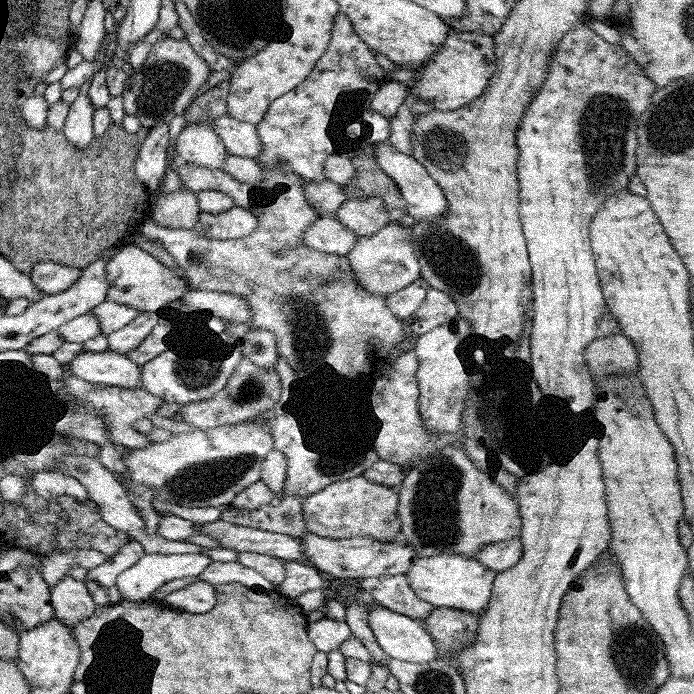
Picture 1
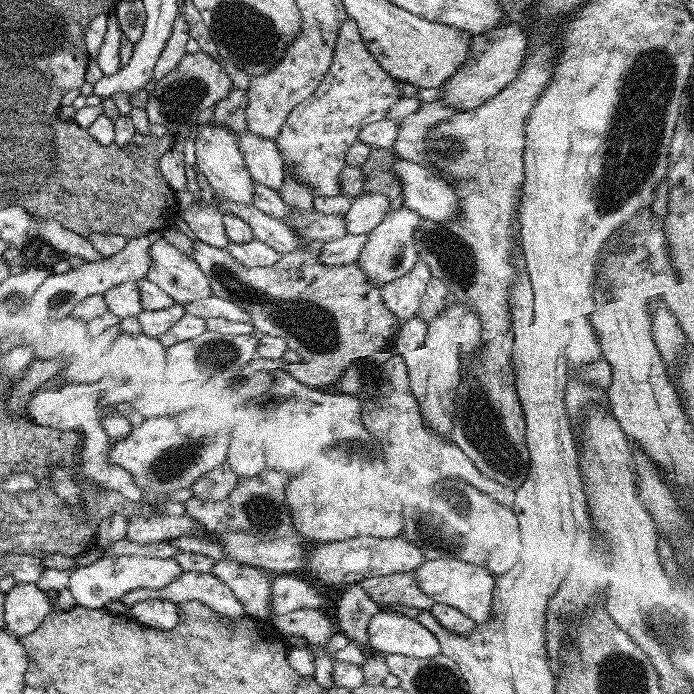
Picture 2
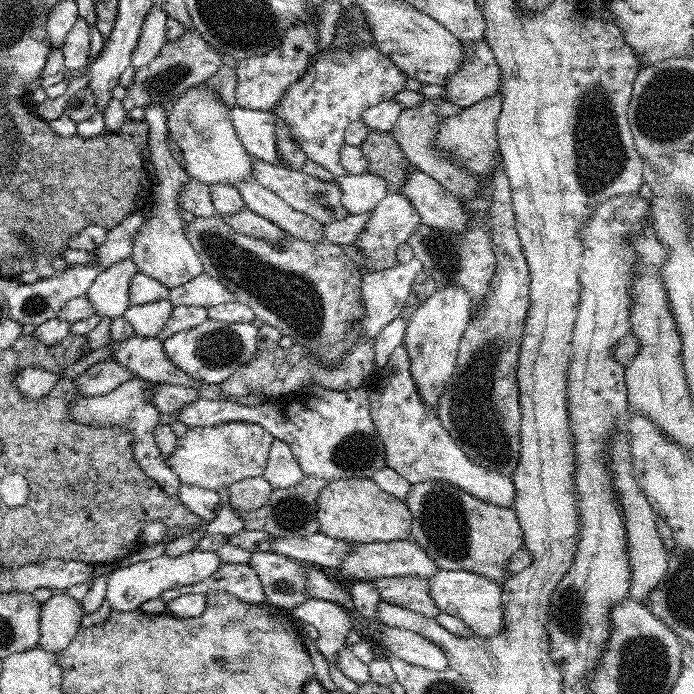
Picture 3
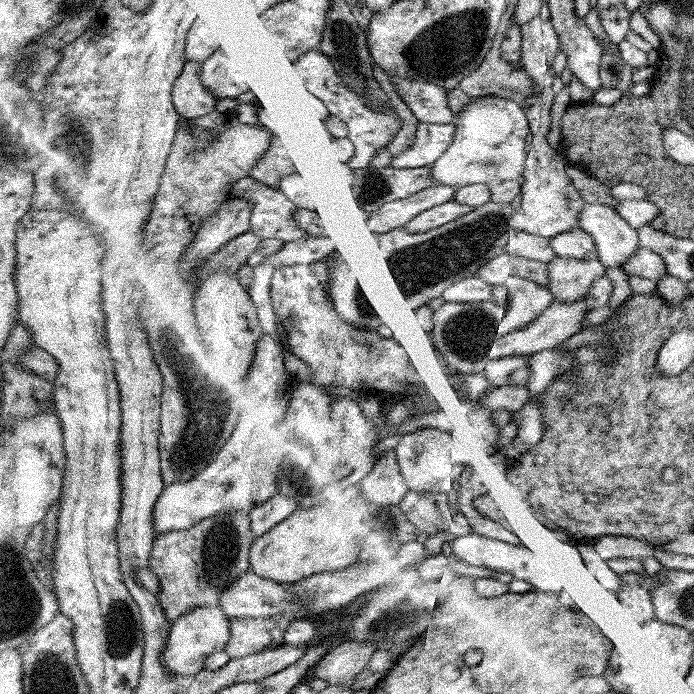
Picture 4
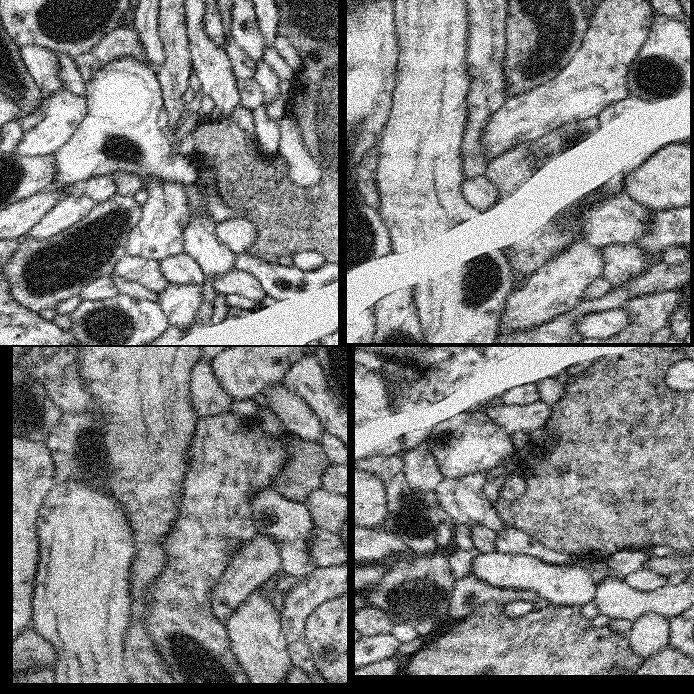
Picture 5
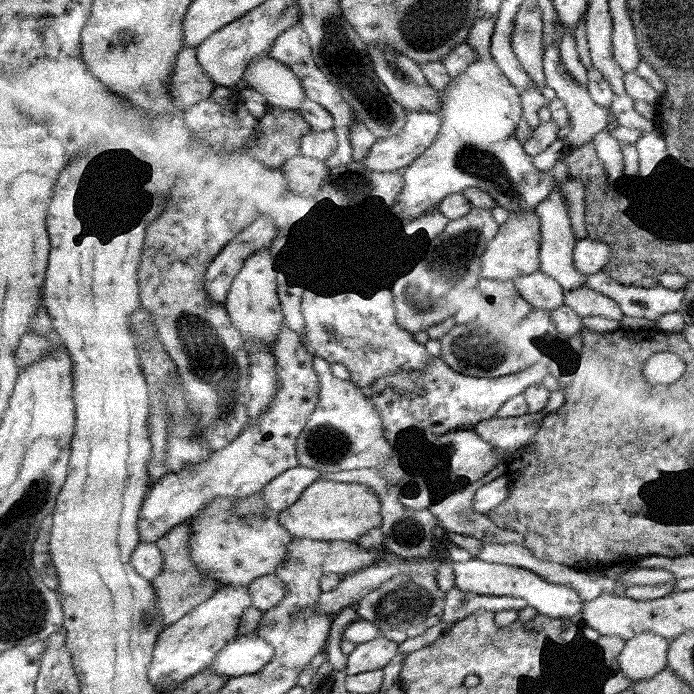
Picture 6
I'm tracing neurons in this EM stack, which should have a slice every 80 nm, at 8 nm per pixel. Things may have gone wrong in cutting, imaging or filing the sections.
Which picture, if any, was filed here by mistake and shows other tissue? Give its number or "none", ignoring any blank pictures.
none

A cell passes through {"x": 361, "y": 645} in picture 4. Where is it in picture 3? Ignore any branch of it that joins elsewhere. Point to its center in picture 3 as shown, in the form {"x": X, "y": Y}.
{"x": 327, "y": 622}

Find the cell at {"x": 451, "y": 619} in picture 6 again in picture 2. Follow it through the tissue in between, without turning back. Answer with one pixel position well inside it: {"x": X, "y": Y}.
{"x": 207, "y": 590}

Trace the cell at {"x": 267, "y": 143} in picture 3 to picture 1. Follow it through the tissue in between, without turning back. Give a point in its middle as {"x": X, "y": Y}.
{"x": 238, "y": 139}

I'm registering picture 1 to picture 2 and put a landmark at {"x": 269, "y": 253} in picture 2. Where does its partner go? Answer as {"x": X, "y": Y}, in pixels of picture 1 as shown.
{"x": 253, "y": 221}

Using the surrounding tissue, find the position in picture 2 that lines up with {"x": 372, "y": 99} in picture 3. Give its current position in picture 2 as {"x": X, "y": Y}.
{"x": 378, "y": 112}

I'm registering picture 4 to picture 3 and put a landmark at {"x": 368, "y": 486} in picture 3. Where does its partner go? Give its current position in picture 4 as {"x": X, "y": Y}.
{"x": 300, "y": 516}

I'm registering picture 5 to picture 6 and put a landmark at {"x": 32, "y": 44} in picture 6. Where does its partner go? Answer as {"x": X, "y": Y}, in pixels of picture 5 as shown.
{"x": 42, "y": 364}

